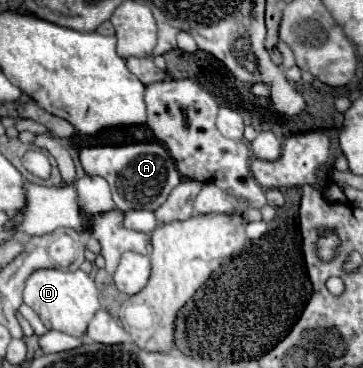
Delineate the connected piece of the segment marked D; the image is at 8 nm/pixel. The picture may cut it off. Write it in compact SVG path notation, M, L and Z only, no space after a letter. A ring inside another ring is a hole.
M42 268L32 272L24 288L24 304L28 304L48 330L58 330L70 336L84 336L86 326L100 308L100 292L96 282L82 270Z

